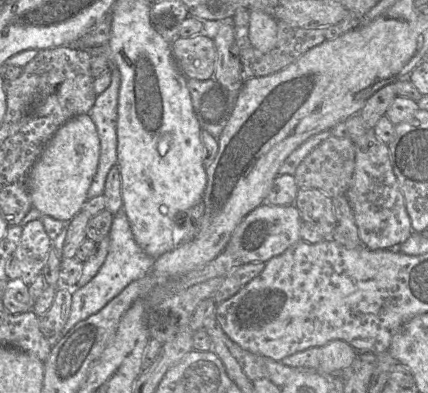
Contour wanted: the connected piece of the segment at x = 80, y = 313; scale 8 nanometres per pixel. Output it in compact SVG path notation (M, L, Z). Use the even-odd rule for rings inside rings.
M123 210L113 216L109 238L109 252L98 273L83 287L71 288L71 312L61 331L61 337L78 322L99 312L130 283L152 270L155 259L146 254L135 241L128 218Z

